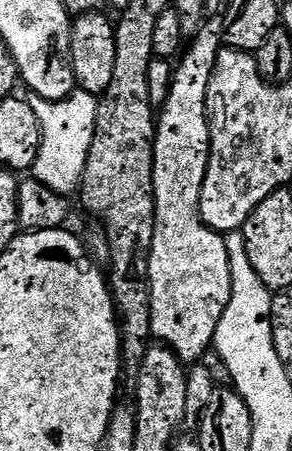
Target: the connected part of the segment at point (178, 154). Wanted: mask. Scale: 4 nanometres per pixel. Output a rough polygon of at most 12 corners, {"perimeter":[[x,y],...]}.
{"perimeter":[[205,21],[158,114],[152,338],[185,364],[230,304],[225,235],[200,215],[211,150]]}

